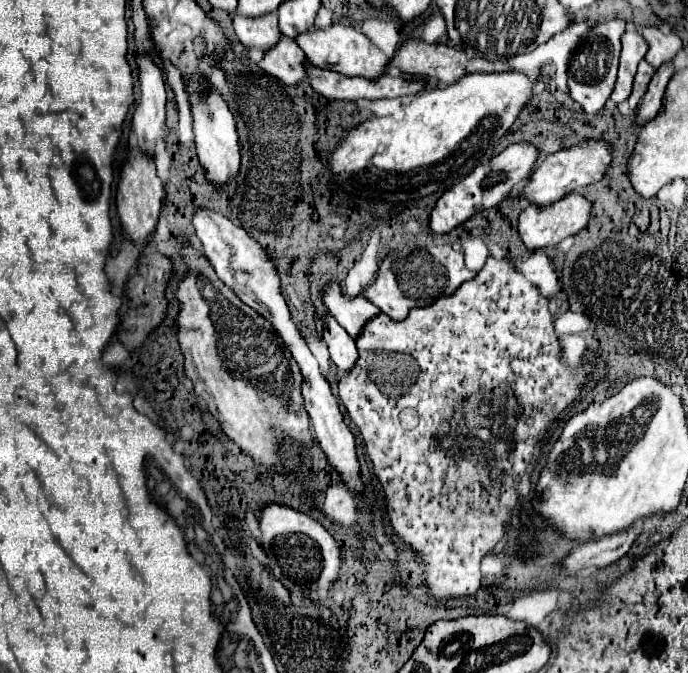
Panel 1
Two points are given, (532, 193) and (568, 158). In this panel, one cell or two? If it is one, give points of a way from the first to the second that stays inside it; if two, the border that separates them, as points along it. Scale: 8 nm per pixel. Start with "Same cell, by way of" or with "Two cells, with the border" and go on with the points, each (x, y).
Same cell, by way of (565, 179)

